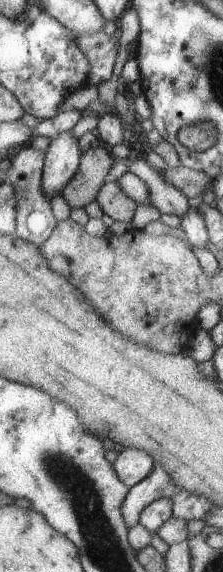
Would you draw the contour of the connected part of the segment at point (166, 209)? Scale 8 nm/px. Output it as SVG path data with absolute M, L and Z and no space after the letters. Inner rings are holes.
M146 159L132 161L128 172L134 173L148 185L149 202L160 210L162 215L178 215L182 218L190 208L189 200Z

